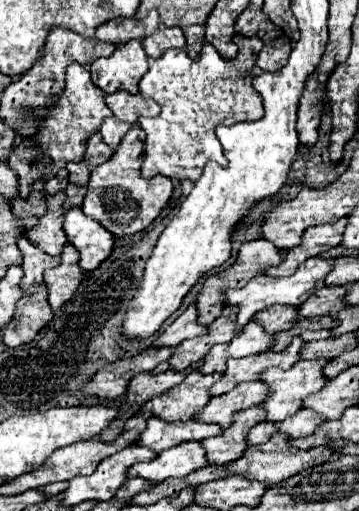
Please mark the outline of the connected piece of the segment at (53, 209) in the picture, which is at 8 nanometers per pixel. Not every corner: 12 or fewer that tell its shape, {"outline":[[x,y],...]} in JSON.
{"outline":[[64,193],[46,195],[48,211],[26,237],[60,257],[66,241]]}

